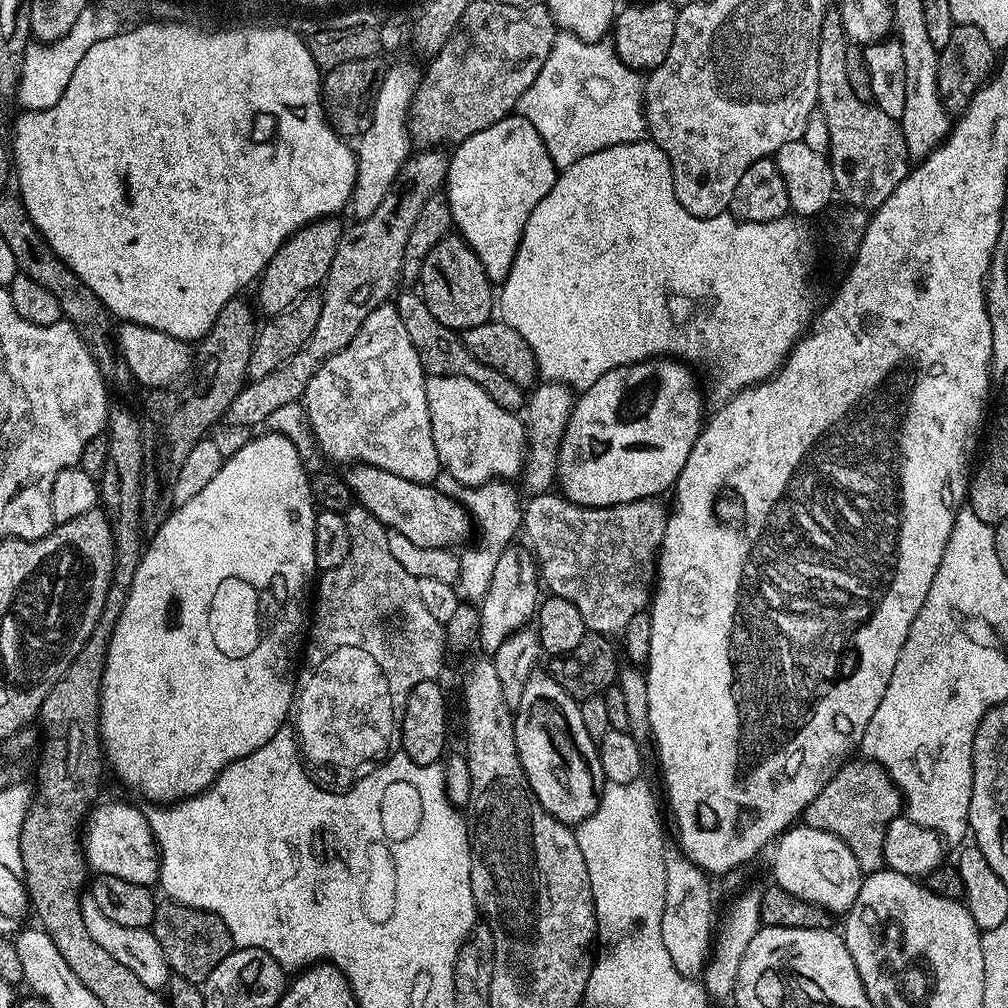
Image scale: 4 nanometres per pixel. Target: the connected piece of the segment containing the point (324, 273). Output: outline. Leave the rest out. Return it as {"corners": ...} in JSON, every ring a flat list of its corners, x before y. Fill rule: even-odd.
{"corners":[[325,218,314,220,310,224,303,224,287,242,280,247,270,258,263,272,258,277,260,289,256,292,255,303,260,303,259,311,265,317,277,316,285,312,291,304,301,300,303,296,309,295,313,290,323,285,324,279,328,276,330,262,334,262,334,254,338,250,338,242,344,236,345,225,339,224,339,219]]}

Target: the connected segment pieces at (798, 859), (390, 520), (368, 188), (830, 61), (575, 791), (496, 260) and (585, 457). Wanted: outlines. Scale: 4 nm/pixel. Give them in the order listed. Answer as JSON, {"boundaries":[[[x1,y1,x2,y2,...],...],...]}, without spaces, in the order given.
{"boundaries":[[[793,826,775,841,775,848,772,872,782,890,790,890,790,894,798,894,798,898,806,898,806,902,814,902,833,914,846,914,854,906,862,873,846,842,826,830]],[[353,463,351,468,352,472,345,471,343,478,350,486,353,501,378,518,389,532,410,538,414,546,451,549,456,546,452,544,463,545,468,531,474,528,474,520,464,504,440,493,432,484,410,482,410,478,398,478,390,470,369,464]],[[396,64,387,69,384,80,374,102,374,110,370,118,370,126,359,136,355,145,356,181,352,187,350,212,356,215,357,221,365,220,374,210,378,210,382,198,391,192,394,178,402,170,402,166,410,159,414,145,408,139,408,108,412,105,412,95,416,92,418,68,412,64]],[[829,11,820,27,818,42,818,111,826,118,828,127,826,155,828,163,832,165,836,192,844,195,856,210,875,210,878,206,882,206,882,202,886,202,886,198,890,198,890,194,894,194,898,182,907,178,910,171,910,157,906,150,904,131,900,129,898,121,890,118,890,114,882,114,882,110,875,104,854,94,846,78,846,46,849,43,848,37,844,34,839,11]],[[533,674,528,679,529,689,526,695,514,706,514,742,518,746,522,770,530,782,530,790,538,802,549,814,558,818,558,822,577,826,598,810,603,792,605,779,598,744,590,738,590,734,586,734,586,726,582,726,582,714,577,700,566,694,566,690,555,687,551,679,544,678,540,684,541,689,536,688,539,684,539,675]],[[509,114,494,126,466,138,461,144,455,145,453,152,456,153,451,153,448,162,446,195,455,231,463,236,474,254,478,254,478,262,482,262,488,279,502,282,510,274,510,266,514,262,514,254,518,250,530,214,534,206,538,206,538,202,542,202,542,198,550,194,558,170,538,130,534,130,534,126,530,126,530,122,526,122,526,118,518,114]],[[675,358,640,360,602,374,594,386,583,389,575,397,558,454,556,480,564,499,591,508,605,508,656,498,661,495,659,492,671,489,682,474,682,466,686,466,686,458,690,458,694,442,700,437,705,415,704,400,692,372,689,365]]]}

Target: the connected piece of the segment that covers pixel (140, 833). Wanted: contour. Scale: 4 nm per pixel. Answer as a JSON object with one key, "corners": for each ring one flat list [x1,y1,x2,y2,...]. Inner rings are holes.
{"corners":[[99,804,89,811,82,828,82,849,89,867,99,875,123,878,126,882,153,887,160,876,160,850,148,825,147,815,128,804]]}

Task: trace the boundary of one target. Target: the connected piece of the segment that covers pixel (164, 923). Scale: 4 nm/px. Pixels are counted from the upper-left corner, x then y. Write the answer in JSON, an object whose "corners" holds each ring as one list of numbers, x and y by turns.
{"corners":[[157,903,150,931,154,934,154,938,158,938,162,954,166,954,169,969,175,975,199,985,203,985,214,970,214,966,218,966,218,962,222,962,234,951,232,935,220,916,185,904]]}

